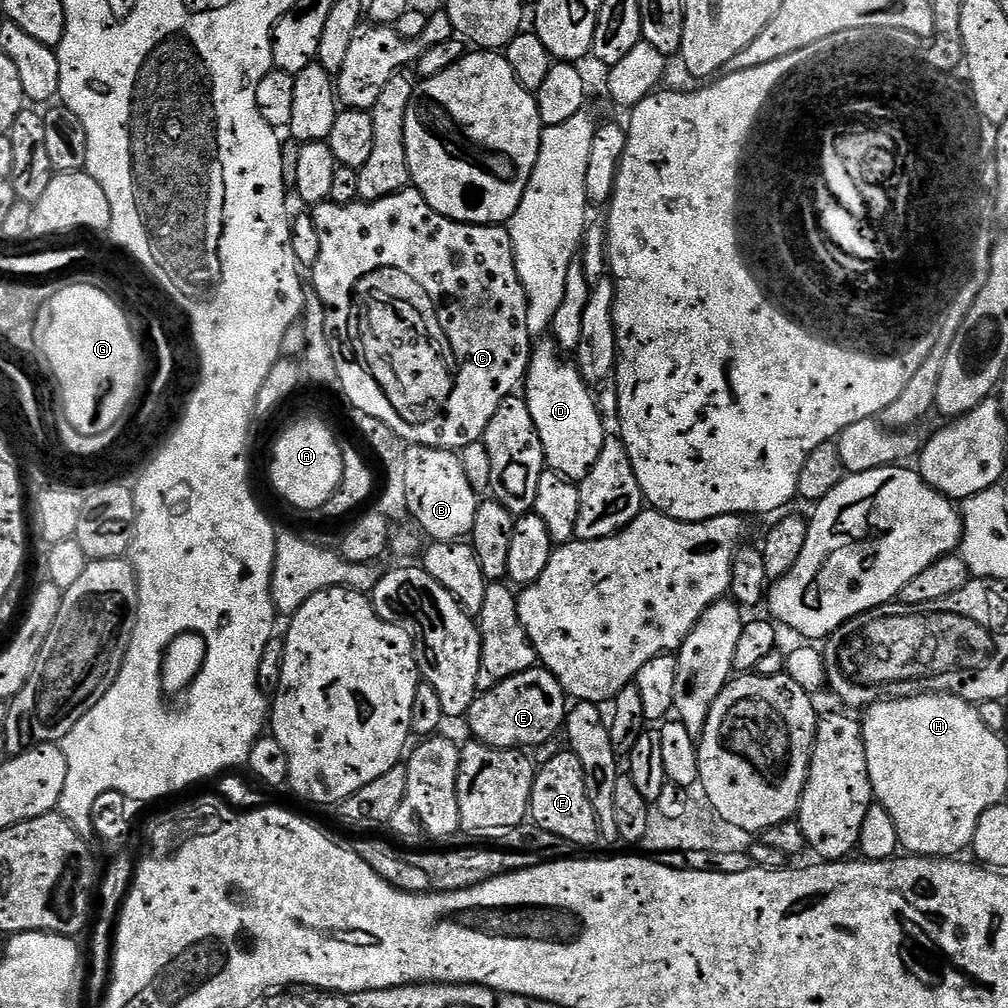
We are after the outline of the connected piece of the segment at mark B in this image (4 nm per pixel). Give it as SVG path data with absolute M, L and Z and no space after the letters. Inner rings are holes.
M421 444L405 447L403 452L406 466L406 506L410 520L413 520L428 535L429 541L450 542L451 540L464 540L471 537L474 530L474 514L478 514L481 497L474 490L474 486L470 486L470 482L466 479L466 473L462 471L462 462L459 455L451 448L435 448Z

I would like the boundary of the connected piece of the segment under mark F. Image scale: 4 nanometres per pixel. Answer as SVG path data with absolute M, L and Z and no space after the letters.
M570 750L563 751L539 765L532 787L530 820L542 831L568 844L592 844L601 839L601 834L594 806L590 806L590 798L586 798L586 774L575 754Z

